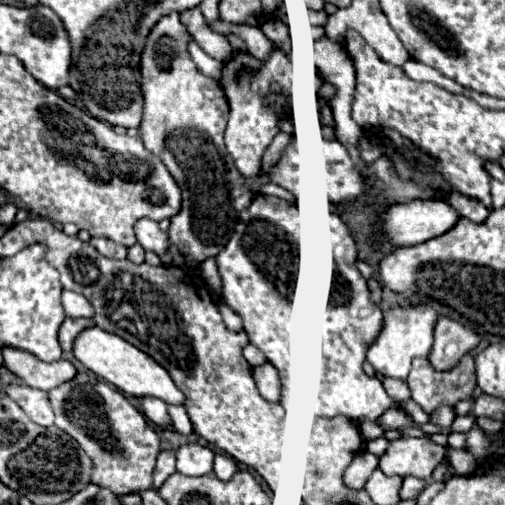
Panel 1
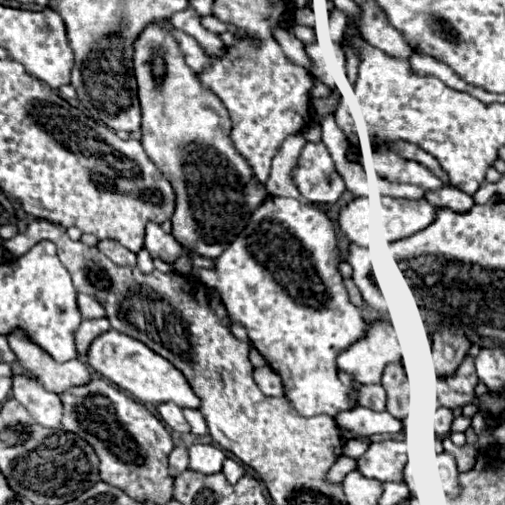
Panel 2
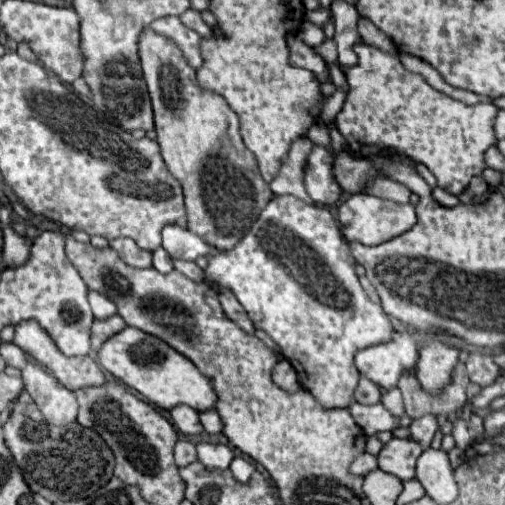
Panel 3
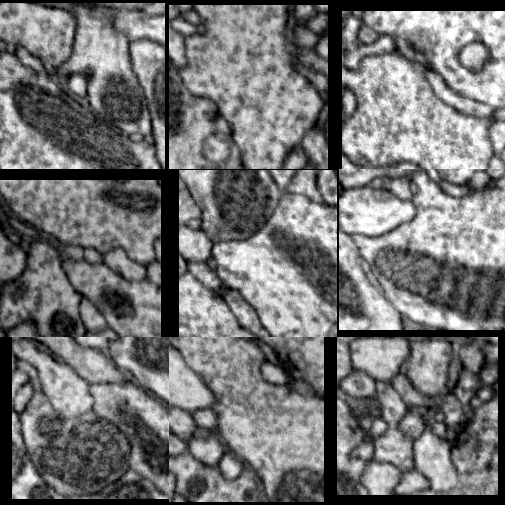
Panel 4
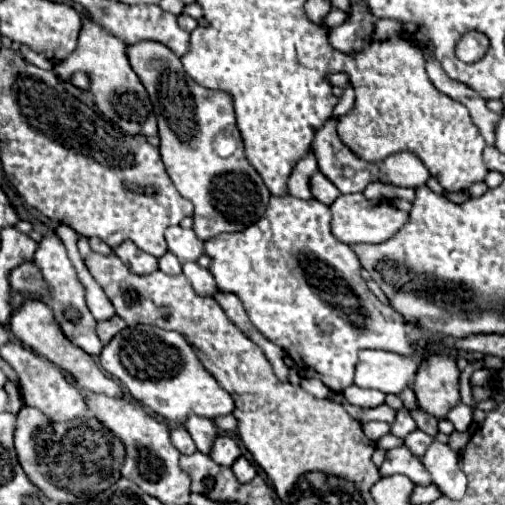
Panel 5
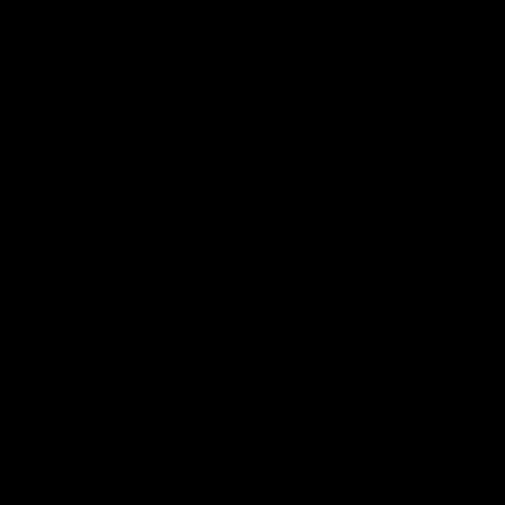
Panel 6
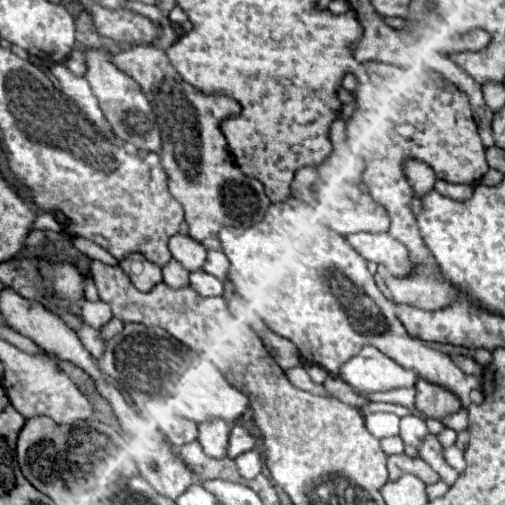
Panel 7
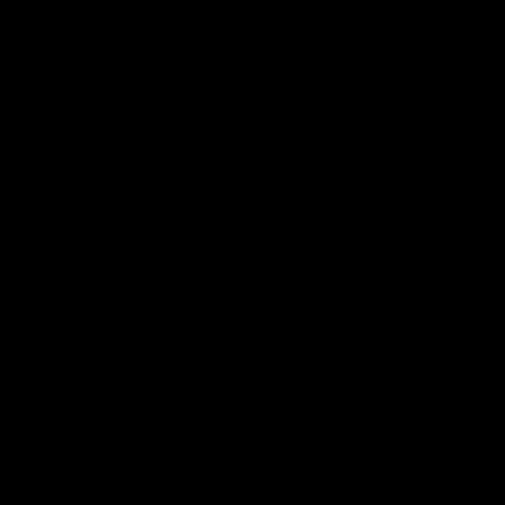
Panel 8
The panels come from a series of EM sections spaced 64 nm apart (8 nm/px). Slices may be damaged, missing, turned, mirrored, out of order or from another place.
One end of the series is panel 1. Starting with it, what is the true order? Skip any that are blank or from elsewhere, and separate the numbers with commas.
1, 2, 3, 4, 5, 7

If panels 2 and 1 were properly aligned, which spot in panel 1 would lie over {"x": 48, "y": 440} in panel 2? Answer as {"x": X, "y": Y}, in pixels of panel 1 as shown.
{"x": 43, "y": 438}

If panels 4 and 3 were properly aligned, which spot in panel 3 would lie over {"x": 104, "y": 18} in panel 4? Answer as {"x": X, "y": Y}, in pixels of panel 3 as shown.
{"x": 108, "y": 16}

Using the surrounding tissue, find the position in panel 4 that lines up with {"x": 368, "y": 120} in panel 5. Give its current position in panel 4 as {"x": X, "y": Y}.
{"x": 372, "y": 131}

